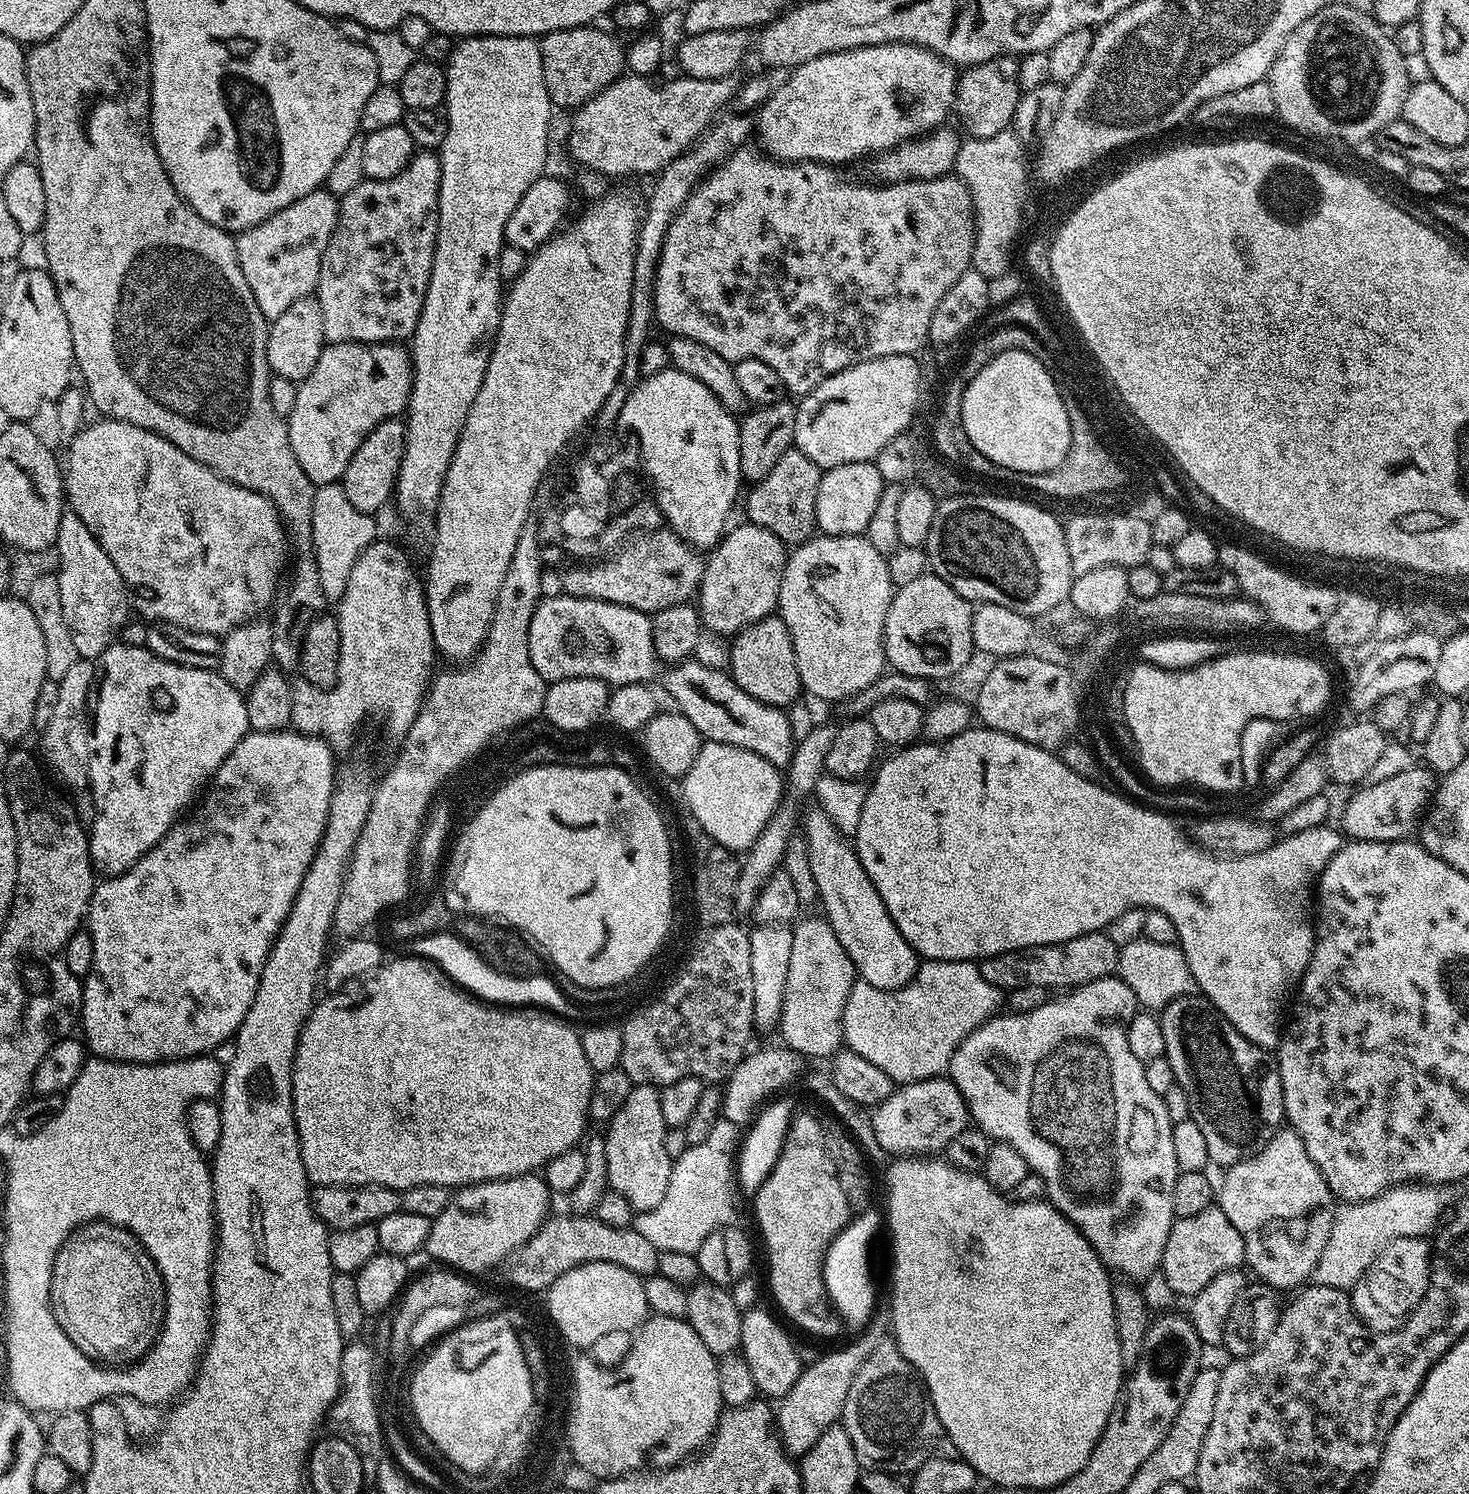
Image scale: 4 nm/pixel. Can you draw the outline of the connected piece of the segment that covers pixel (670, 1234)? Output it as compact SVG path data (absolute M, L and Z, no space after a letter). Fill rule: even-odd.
M721 1119L714 1122L706 1142L687 1148L672 1162L670 1186L666 1186L666 1198L654 1206L654 1210L637 1212L634 1227L660 1252L690 1254L696 1251L714 1234L714 1230L731 1225L732 1186L734 1190L734 1161L738 1153L738 1126L734 1122Z

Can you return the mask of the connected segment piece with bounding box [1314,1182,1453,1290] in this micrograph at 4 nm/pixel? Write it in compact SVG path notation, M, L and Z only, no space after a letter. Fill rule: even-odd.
M1413 1182L1397 1184L1396 1187L1387 1188L1382 1194L1357 1204L1341 1203L1332 1217L1330 1242L1326 1242L1326 1250L1322 1250L1322 1258L1314 1273L1315 1283L1345 1290L1353 1289L1390 1242L1407 1236L1427 1237L1441 1223L1442 1217L1453 1203L1448 1192L1451 1191L1444 1186Z

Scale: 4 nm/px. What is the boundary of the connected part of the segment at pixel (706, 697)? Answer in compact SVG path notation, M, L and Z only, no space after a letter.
M696 658L681 660L680 663L671 665L667 671L664 688L672 695L672 700L676 703L673 705L688 704L686 714L705 741L713 740L750 750L781 770L791 765L794 739L789 713L785 709L750 698L746 690L732 681L727 671L719 672L708 664L699 664Z

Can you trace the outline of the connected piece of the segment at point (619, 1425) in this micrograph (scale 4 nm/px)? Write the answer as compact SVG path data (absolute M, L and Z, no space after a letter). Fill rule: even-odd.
M649 1315L648 1319L640 1325L638 1331L631 1337L632 1345L628 1348L628 1353L620 1360L617 1368L603 1368L596 1360L591 1360L587 1354L580 1354L571 1362L573 1372L573 1384L578 1394L576 1406L576 1420L573 1420L573 1448L576 1451L575 1467L585 1468L590 1475L595 1478L615 1478L617 1476L627 1476L645 1467L644 1459L649 1456L652 1460L657 1460L660 1466L675 1466L707 1448L708 1441L716 1435L716 1424L722 1415L725 1407L722 1394L718 1394L718 1358L710 1350L706 1350L706 1345L702 1343L702 1338L694 1334L694 1330L689 1326L687 1319L666 1318L665 1316Z

